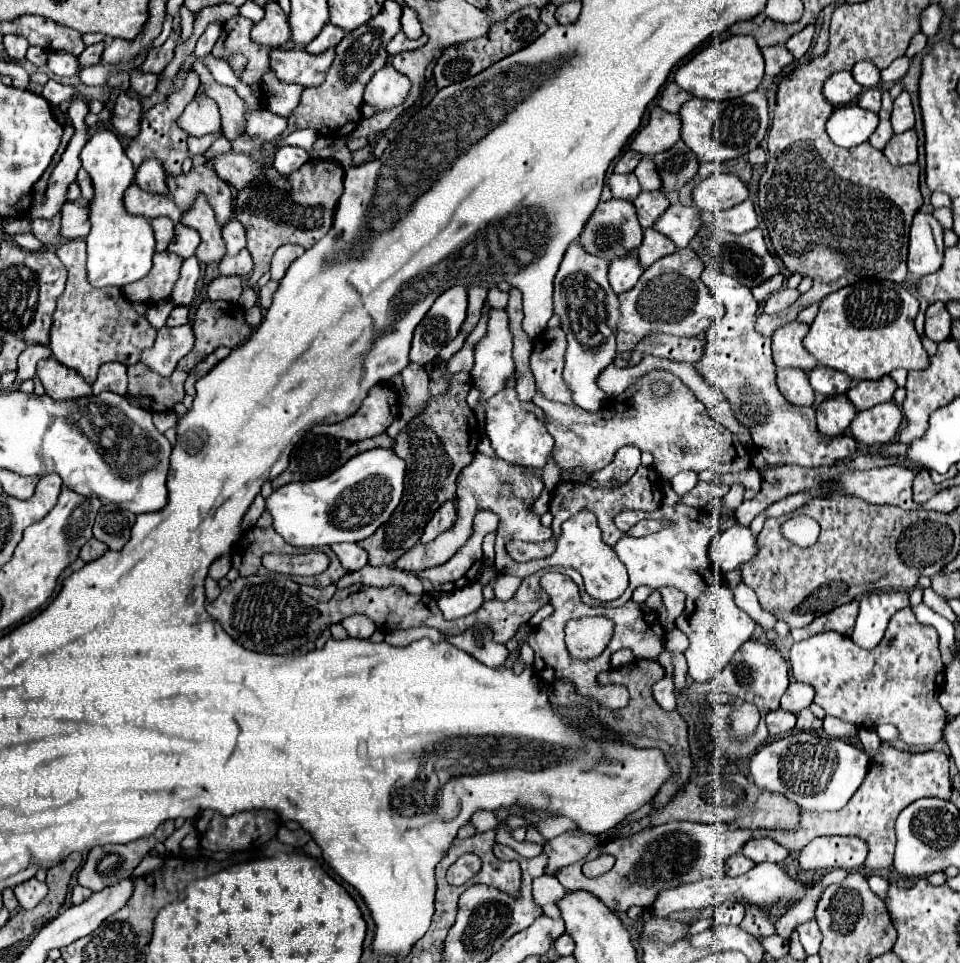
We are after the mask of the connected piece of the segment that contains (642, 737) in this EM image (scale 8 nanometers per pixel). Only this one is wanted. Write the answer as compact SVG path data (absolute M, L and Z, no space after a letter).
M634 660L626 666L608 670L608 682L612 684L624 684L628 686L630 692L630 704L626 706L626 710L610 710L610 708L602 708L600 712L600 720L612 730L612 732L624 732L626 742L634 744L634 746L652 746L652 748L660 748L666 756L668 756L668 764L672 768L672 776L656 794L654 798L654 810L662 808L664 802L670 802L670 798L674 798L674 794L688 782L690 776L690 768L692 768L692 760L690 760L690 750L688 750L688 732L686 732L686 722L680 718L678 712L666 712L662 710L656 700L652 698L652 684L658 682L664 676L664 670L658 662L654 660Z

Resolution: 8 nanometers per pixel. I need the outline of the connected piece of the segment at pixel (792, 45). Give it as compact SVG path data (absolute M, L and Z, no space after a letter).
M810 24L810 26L806 26L804 30L800 30L798 34L794 34L794 36L784 44L784 46L792 52L794 60L802 58L802 56L808 52L808 48L810 48L810 44L812 44L812 36L814 36L814 26Z

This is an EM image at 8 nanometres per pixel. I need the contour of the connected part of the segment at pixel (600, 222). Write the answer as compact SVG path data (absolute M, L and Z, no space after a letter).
M612 198L608 202L600 202L598 208L594 210L594 214L590 216L590 220L586 222L586 226L582 228L578 242L584 250L588 250L590 254L602 256L608 262L634 252L642 242L642 228L640 228L640 222L638 222L632 202L616 200L616 198Z

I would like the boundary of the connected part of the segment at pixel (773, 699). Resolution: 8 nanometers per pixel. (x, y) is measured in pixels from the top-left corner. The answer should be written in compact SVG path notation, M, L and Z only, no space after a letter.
M748 640L736 650L734 658L722 670L718 684L720 684L720 692L746 698L746 702L756 704L760 710L760 716L764 718L770 710L780 708L780 696L788 688L788 664L782 652L774 644L760 642L760 640Z

